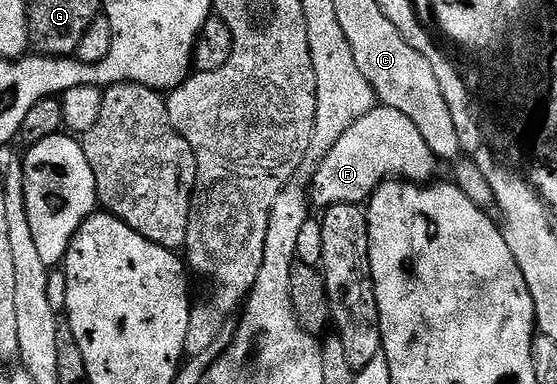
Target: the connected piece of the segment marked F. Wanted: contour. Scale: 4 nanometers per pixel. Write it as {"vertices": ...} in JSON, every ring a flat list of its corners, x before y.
{"vertices":[[373,107,339,135,339,141,320,162,315,181,309,184,310,203,314,207,316,204,319,210,326,210,332,204,366,205,371,195,387,180,398,178,426,185,438,177,435,175,441,167,439,157,429,150,421,130,417,130,401,110]]}

